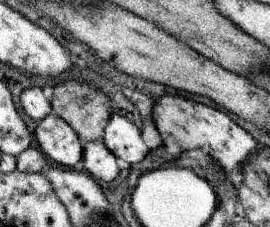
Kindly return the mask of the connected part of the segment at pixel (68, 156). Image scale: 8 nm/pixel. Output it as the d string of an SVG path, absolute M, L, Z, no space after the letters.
M57 115L46 116L35 130L35 146L60 167L75 168L82 160L82 142L77 132Z

